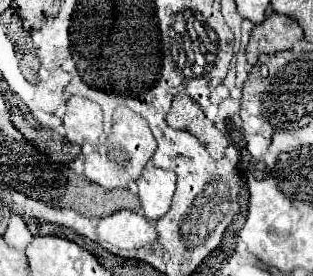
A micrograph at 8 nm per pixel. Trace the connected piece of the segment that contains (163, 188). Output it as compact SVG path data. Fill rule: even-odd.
M145 168L137 180L141 208L147 220L155 222L167 214L175 194L175 172L161 168Z

